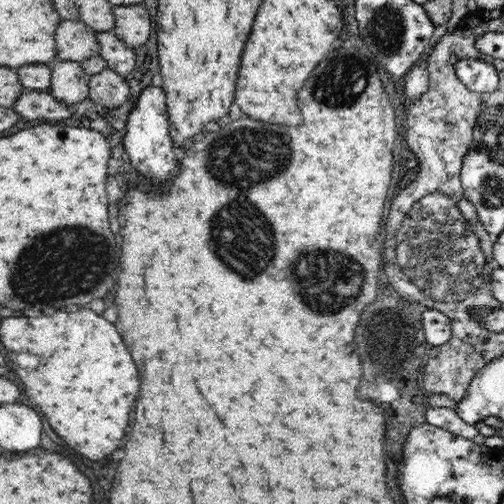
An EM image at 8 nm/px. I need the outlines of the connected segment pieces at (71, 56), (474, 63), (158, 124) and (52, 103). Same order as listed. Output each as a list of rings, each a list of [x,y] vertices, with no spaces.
[[[80,20],[62,21],[54,34],[56,58],[60,61],[81,63],[99,54],[96,30]]]
[[[462,58],[454,64],[458,79],[475,93],[494,93],[500,88],[497,70],[492,64],[475,58]]]
[[[153,85],[143,88],[133,104],[133,109],[128,113],[125,125],[123,142],[130,158],[129,163],[146,178],[154,178],[150,180],[152,184],[162,186],[166,182],[164,178],[168,178],[176,166],[176,158],[172,150],[174,142],[169,131],[170,124],[163,88]]]
[[[23,89],[13,109],[25,120],[64,120],[71,115],[70,105],[56,100],[47,91]]]

